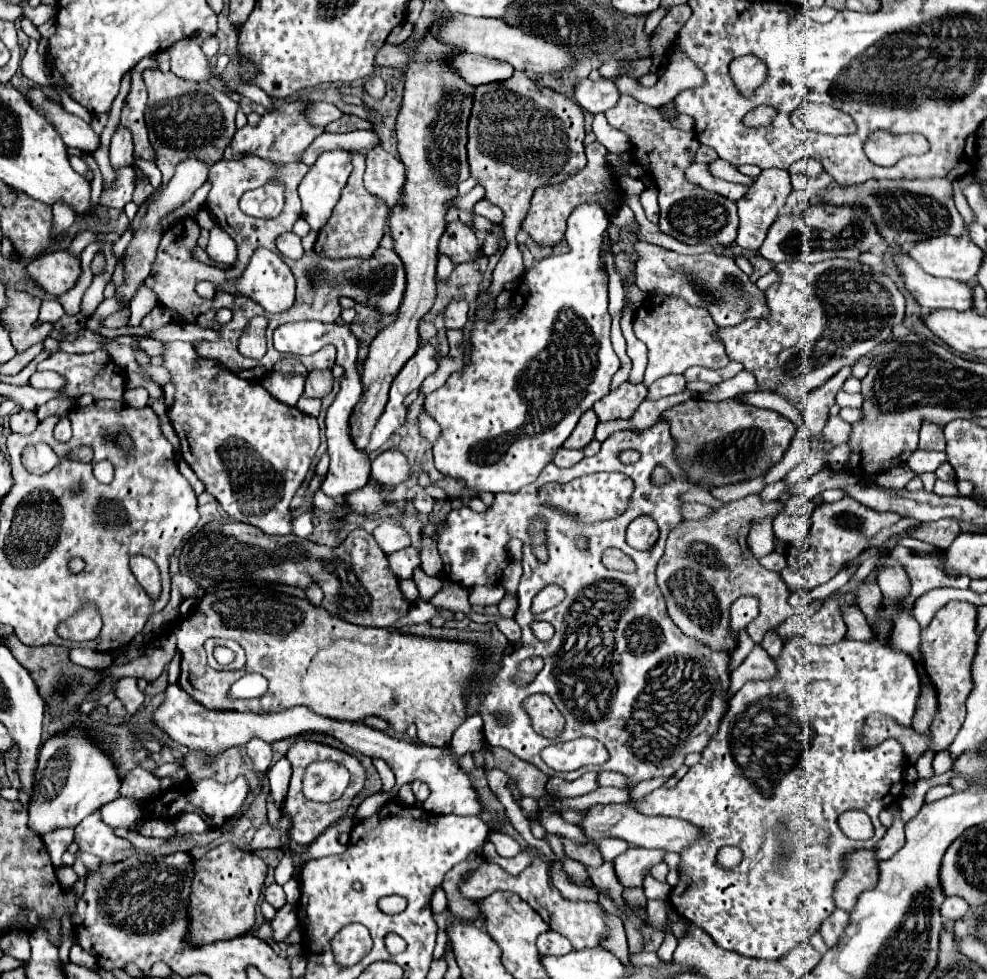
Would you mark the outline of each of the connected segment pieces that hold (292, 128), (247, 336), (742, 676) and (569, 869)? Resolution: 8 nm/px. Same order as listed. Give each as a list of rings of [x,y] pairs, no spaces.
[[[310,101],[282,103],[276,109],[264,113],[258,125],[242,127],[240,131],[234,133],[230,145],[224,149],[224,159],[240,159],[244,155],[258,155],[258,157],[264,157],[264,159],[272,159],[274,163],[298,161],[304,147],[308,147],[308,143],[312,143],[312,139],[316,139],[318,135],[324,133],[322,127],[308,123],[308,119],[304,115],[308,105],[310,105]]]
[[[252,317],[250,321],[264,321],[262,325],[264,327],[246,327],[244,331],[242,331],[242,335],[240,335],[240,339],[238,339],[238,351],[244,355],[244,357],[252,357],[254,359],[254,355],[264,355],[264,345],[262,343],[258,343],[258,331],[264,331],[266,329],[266,319],[264,317]]]
[[[754,645],[752,653],[748,655],[748,659],[730,675],[730,691],[728,697],[734,697],[734,693],[752,679],[772,679],[776,675],[776,667],[774,661],[764,653],[764,649],[760,645]]]
[[[564,857],[564,859],[562,859],[562,865],[566,867],[566,873],[570,873],[570,875],[576,875],[576,879],[588,879],[586,867],[584,867],[582,863],[578,863],[578,861],[570,859],[570,857]]]

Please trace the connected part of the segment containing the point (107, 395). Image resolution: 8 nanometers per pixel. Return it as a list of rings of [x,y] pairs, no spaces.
[[[94,351],[88,355],[68,355],[68,353],[54,353],[48,359],[40,361],[36,365],[38,371],[56,371],[60,375],[66,377],[66,387],[62,389],[62,393],[66,397],[80,397],[84,393],[94,395],[96,401],[100,399],[114,399],[114,401],[122,401],[124,395],[124,371],[110,359],[110,355],[106,351]]]

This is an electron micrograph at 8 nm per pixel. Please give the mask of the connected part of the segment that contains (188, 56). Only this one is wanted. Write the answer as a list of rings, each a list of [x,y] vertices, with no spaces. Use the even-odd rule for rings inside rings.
[[[184,39],[178,41],[168,49],[172,57],[172,73],[176,73],[184,81],[210,81],[212,77],[212,65],[204,57],[200,45],[196,39]]]

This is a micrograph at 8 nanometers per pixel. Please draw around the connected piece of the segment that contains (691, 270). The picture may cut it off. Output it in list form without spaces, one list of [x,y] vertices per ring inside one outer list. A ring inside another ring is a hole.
[[[636,241],[634,253],[638,255],[636,285],[646,295],[652,295],[652,291],[660,291],[664,295],[682,297],[690,305],[708,309],[718,327],[732,327],[742,323],[748,317],[756,319],[768,315],[764,293],[748,279],[746,273],[738,269],[732,257],[722,257],[716,253],[678,255],[674,251],[662,249],[646,241]]]

